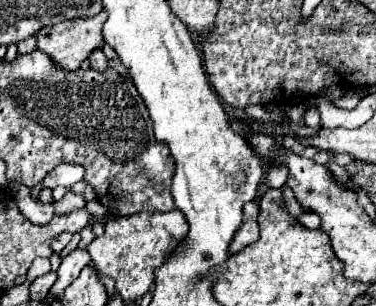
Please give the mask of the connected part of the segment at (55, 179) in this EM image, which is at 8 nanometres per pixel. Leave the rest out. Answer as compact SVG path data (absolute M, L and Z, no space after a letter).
M60 164L60 166L56 166L50 174L46 174L42 186L44 186L44 188L50 188L50 190L54 190L56 186L66 186L66 188L70 188L72 184L80 182L82 178L84 178L82 166L76 166L76 164Z

